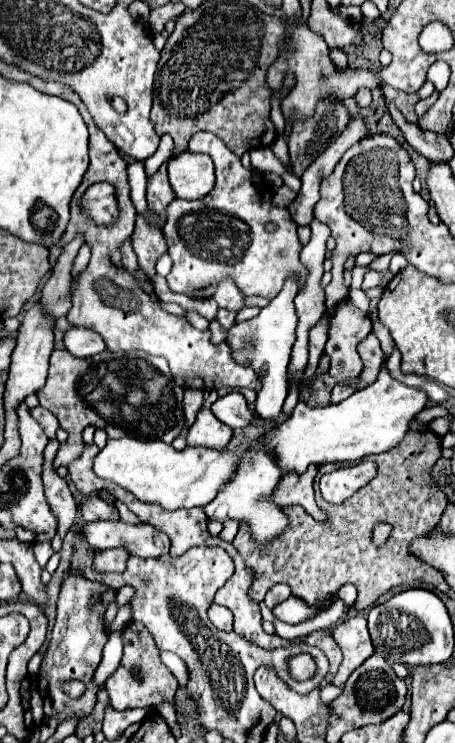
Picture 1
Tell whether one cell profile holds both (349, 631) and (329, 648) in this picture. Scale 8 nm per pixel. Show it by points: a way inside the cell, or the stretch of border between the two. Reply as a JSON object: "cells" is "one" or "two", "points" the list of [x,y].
{"cells":"two","points":[[330,630],[332,638],[340,647],[343,656],[340,667],[338,668],[338,673],[331,679],[331,683]]}

